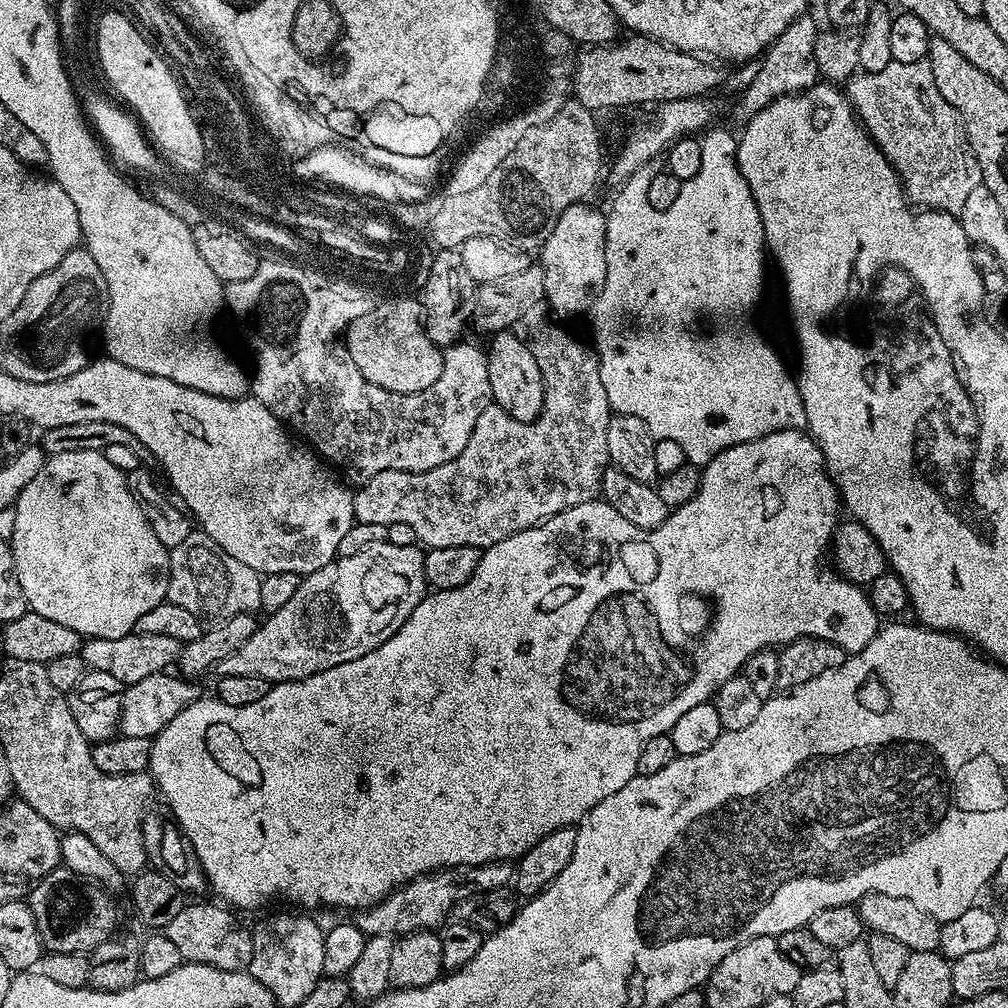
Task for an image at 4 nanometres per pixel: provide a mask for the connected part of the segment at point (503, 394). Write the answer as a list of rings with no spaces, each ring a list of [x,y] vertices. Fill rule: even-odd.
[[[497,330],[491,333],[489,340],[492,341],[486,344],[492,404],[510,414],[510,418],[528,424],[537,420],[544,408],[544,379],[534,354],[530,354],[527,339],[520,337],[519,340],[514,333],[512,330]]]

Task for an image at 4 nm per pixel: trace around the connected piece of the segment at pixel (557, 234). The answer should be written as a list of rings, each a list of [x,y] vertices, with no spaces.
[[[581,202],[560,214],[550,238],[539,249],[538,263],[544,269],[544,300],[560,316],[580,316],[591,309],[606,282],[606,219],[603,211],[591,208],[591,203]]]

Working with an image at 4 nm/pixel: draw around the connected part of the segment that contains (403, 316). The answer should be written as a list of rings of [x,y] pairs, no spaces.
[[[416,298],[373,303],[366,314],[348,324],[346,347],[350,358],[354,358],[354,366],[362,370],[362,378],[382,386],[382,390],[414,394],[434,386],[442,375],[444,353],[429,338],[422,323],[422,305]]]

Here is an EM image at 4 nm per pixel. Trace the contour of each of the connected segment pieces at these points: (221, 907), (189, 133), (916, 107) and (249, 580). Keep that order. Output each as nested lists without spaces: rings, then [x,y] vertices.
[[[185,903],[178,915],[169,922],[166,934],[174,946],[178,946],[178,954],[189,964],[205,964],[227,972],[243,972],[250,966],[250,958],[254,954],[252,933],[247,927],[240,925],[240,920],[231,907],[223,903],[192,904]]]
[[[113,15],[99,17],[94,27],[97,30],[98,58],[103,79],[109,80],[116,87],[117,94],[125,101],[120,100],[131,109],[136,120],[146,129],[155,147],[160,150],[178,150],[182,154],[197,152],[200,148],[200,138],[188,112],[185,112],[180,93],[172,79],[169,79],[164,65],[153,55],[151,48],[140,40],[141,36],[132,32],[132,24],[128,24],[128,20],[120,20],[120,16]]]
[[[928,59],[918,62],[892,60],[877,72],[857,71],[847,81],[846,95],[857,120],[868,131],[868,137],[880,147],[882,154],[900,175],[905,197],[924,210],[958,214],[968,195],[974,191],[974,186],[982,183],[980,163],[978,158],[974,158],[974,150],[966,138],[966,126],[958,110],[954,110],[954,106],[950,106],[950,102],[938,94],[938,86],[934,86],[934,70],[930,70]]]
[[[194,530],[178,546],[168,553],[168,595],[167,603],[182,606],[190,614],[219,622],[234,618],[234,614],[256,614],[261,611],[261,573],[250,570],[231,554],[226,554],[214,538],[202,530]]]

